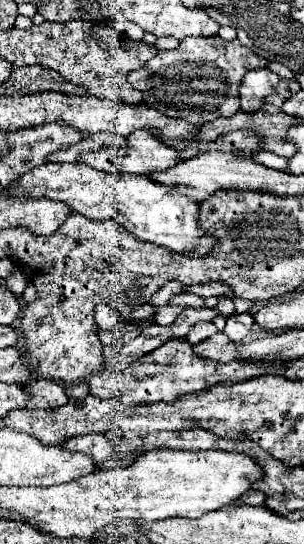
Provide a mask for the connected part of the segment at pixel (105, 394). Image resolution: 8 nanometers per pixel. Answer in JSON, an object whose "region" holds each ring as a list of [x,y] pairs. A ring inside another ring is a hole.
{"region":[[[169,339],[165,345],[161,345],[159,349],[143,355],[139,361],[135,361],[133,365],[125,367],[125,369],[103,369],[101,373],[91,375],[89,385],[91,385],[91,393],[103,399],[117,399],[125,405],[149,405],[149,403],[157,403],[157,401],[175,401],[181,395],[187,393],[199,393],[211,385],[217,383],[225,383],[225,381],[243,381],[243,379],[251,379],[255,375],[263,375],[263,373],[281,373],[285,369],[285,361],[273,363],[273,365],[263,365],[263,363],[229,363],[229,365],[219,365],[213,361],[203,361],[199,359],[191,345],[185,339]]]}

